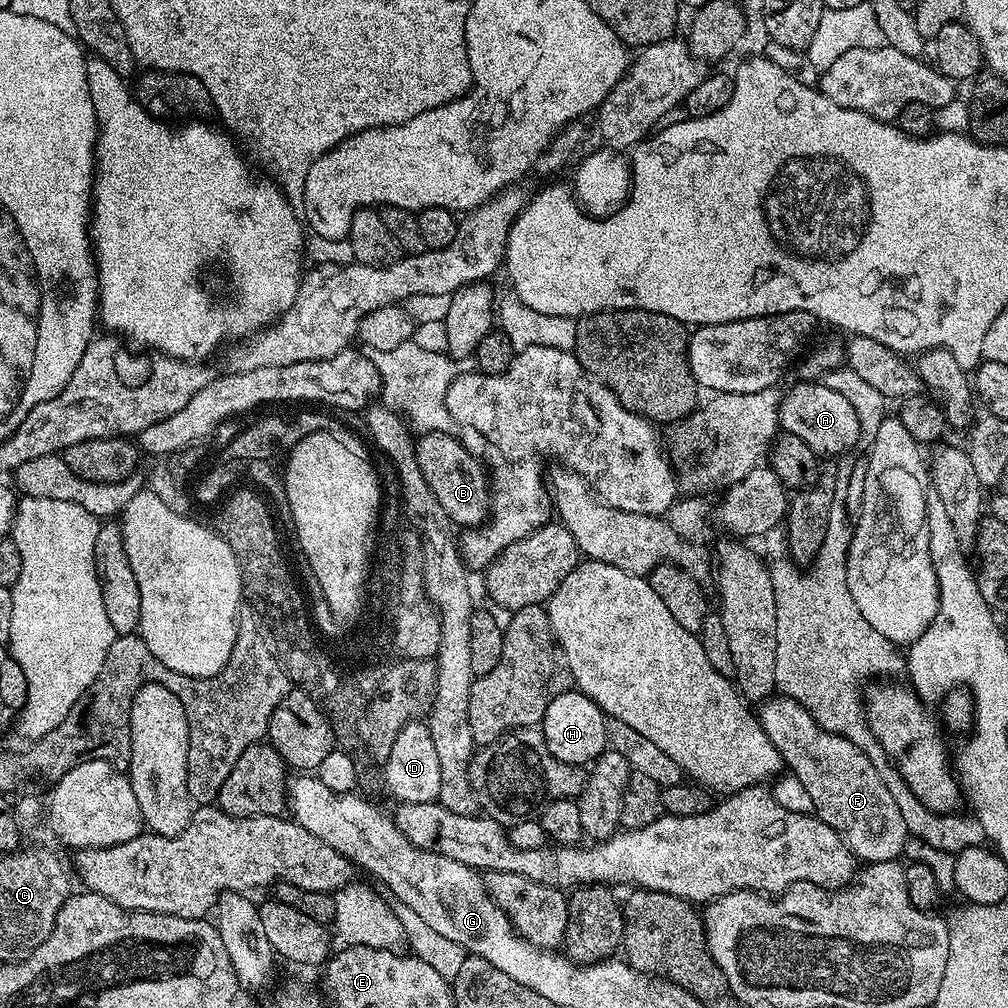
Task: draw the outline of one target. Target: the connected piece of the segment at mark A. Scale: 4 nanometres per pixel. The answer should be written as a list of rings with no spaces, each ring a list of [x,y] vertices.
[[[804,382],[808,384],[796,384],[787,393],[786,391],[780,398],[780,427],[785,432],[794,434],[810,446],[816,455],[821,458],[827,456],[840,456],[843,452],[848,452],[856,443],[862,440],[860,434],[860,423],[858,414],[854,414],[854,406],[838,390],[830,390],[823,382]]]

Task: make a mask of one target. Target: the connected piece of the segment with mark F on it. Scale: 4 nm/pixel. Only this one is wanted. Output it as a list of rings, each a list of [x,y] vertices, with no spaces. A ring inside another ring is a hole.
[[[776,694],[763,701],[758,708],[758,719],[787,771],[806,786],[814,802],[815,816],[844,839],[857,861],[877,864],[903,857],[910,835],[901,811],[878,778],[873,763],[854,742],[818,726],[815,715],[789,696]]]

